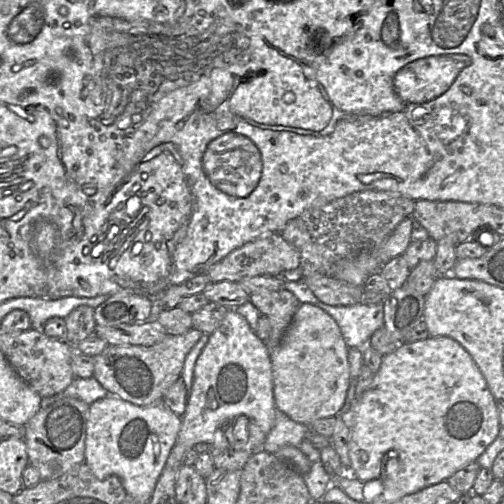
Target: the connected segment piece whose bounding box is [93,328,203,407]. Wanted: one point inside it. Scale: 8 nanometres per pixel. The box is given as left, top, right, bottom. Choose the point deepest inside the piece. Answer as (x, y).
(141, 375)

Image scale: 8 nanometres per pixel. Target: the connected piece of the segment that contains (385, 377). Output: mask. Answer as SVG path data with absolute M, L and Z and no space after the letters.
M430 336L416 342L403 342L398 345L394 352L383 356L379 370L373 374L372 384L369 389L359 399L355 398L354 394L354 399L348 410L348 424L351 429L349 441L351 469L346 470L345 474L350 474L364 482L380 481L382 491L379 495L376 495L376 497L379 496L380 501L396 500L405 495L418 492L425 487L446 481L455 472L476 461L496 439L501 427L495 399L484 376L471 355L456 340L448 336Z

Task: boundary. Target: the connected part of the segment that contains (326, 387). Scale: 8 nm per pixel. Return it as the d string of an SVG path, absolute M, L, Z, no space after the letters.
M300 304L281 344L271 353L276 409L304 425L338 416L351 383L348 349L338 324L328 313L313 304Z

